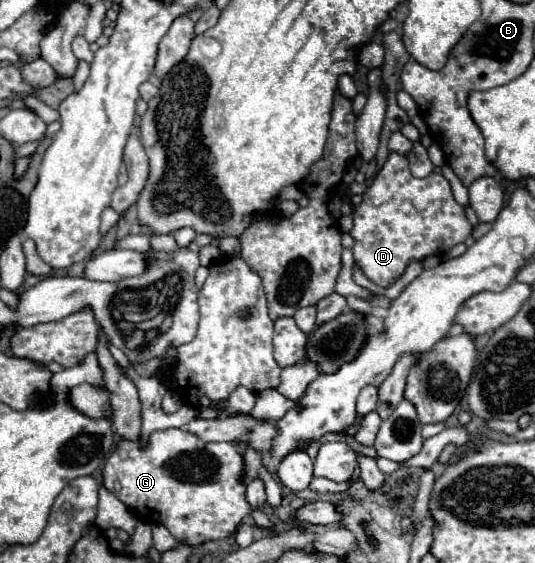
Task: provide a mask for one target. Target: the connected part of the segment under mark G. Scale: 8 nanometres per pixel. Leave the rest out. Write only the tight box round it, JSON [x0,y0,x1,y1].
[102,429,274,545]

